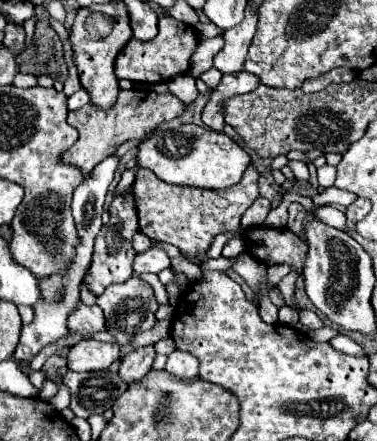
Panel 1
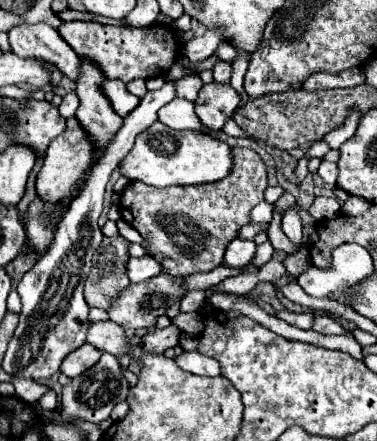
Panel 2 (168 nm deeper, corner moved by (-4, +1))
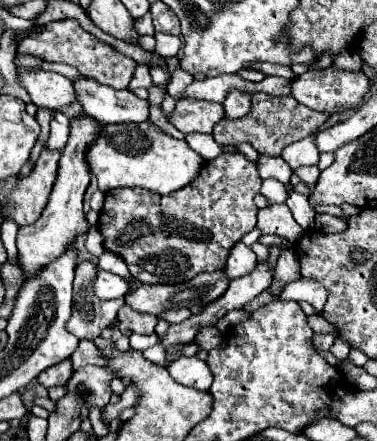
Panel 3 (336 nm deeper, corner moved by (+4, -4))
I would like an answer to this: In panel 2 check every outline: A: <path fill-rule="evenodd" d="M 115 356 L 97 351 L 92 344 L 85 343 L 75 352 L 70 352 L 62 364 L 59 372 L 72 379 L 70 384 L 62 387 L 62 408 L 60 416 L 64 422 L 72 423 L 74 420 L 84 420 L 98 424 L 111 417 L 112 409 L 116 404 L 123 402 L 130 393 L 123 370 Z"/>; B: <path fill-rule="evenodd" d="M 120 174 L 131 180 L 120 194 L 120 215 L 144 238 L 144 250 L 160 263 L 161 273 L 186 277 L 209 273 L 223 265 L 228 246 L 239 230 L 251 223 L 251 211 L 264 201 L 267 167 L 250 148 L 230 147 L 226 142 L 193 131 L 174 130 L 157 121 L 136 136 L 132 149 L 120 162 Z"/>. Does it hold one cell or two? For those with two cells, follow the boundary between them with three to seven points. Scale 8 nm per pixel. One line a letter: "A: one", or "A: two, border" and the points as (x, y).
A: two, border (102, 352), (90, 367), (72, 379)
B: two, border (231, 148), (232, 162), (228, 172), (216, 181), (159, 188), (139, 180), (132, 181)

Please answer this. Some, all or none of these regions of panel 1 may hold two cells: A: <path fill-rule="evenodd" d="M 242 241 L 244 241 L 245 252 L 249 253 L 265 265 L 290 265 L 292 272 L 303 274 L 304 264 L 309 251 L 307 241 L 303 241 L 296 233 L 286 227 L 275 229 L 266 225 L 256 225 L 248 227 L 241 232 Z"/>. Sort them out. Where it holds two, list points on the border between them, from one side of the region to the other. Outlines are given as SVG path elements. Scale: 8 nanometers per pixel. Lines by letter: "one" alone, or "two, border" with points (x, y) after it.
A: one

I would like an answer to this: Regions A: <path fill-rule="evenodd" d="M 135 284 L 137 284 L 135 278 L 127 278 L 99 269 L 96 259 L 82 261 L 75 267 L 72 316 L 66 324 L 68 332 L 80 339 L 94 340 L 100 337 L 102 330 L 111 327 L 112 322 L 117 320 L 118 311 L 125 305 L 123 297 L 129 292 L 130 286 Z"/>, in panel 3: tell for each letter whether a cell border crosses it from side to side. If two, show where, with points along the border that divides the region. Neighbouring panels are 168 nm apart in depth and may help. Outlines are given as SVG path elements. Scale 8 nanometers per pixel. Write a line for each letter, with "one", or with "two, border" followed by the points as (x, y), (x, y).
A: two, border (99, 269), (92, 283), (92, 291), (101, 299), (110, 299), (117, 296), (122, 298)

